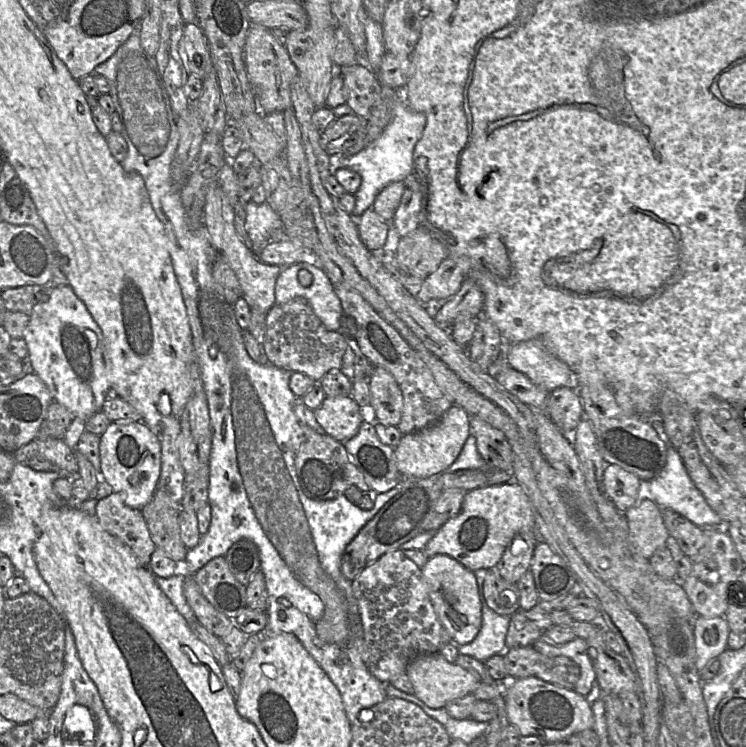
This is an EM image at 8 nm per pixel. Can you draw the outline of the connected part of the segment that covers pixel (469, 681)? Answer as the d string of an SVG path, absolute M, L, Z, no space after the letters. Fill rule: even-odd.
M422 654L416 656L407 666L406 674L410 679L414 696L424 702L432 709L444 708L450 701L461 698L467 694L472 694L480 683L478 679L469 671L448 662L441 654Z

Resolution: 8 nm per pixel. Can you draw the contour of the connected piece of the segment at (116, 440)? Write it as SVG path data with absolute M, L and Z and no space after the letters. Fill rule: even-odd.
M142 421L111 423L99 443L100 467L105 481L132 508L142 509L153 497L161 473L159 434Z

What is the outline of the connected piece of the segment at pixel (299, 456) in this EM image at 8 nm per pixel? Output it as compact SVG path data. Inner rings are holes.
M307 424L301 425L302 442L295 456L295 468L298 481L304 494L317 501L334 499L352 487L369 492L371 487L364 475L351 462L343 443L327 434L319 434Z

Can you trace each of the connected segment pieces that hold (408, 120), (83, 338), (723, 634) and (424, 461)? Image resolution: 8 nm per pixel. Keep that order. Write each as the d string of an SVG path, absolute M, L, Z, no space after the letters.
M394 95L393 101L392 120L381 136L342 164L357 172L362 178L361 186L355 193L356 203L351 214L355 219L359 219L367 209L373 207L382 189L392 182L405 181L414 170L414 149L422 137L427 118L425 114L412 110L404 96Z
M70 285L54 286L49 300L36 304L29 318L23 333L28 357L54 401L85 420L102 412L105 400L112 395L104 361L104 337L83 301Z
M695 616L694 641L696 668L699 672L712 659L718 658L728 648L730 629L724 616Z
M457 405L451 406L435 424L412 434L403 435L394 448L397 469L403 477L438 476L458 458L471 434L470 415Z

